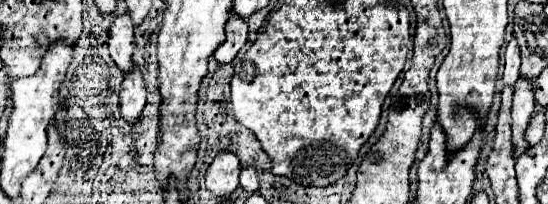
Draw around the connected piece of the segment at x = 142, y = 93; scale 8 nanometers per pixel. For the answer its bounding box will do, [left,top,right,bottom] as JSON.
[120,65,146,123]

